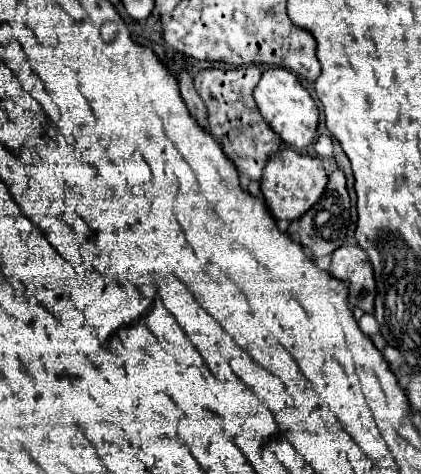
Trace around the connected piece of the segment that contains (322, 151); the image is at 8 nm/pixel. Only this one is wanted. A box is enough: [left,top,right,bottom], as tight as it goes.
[315,135,334,156]

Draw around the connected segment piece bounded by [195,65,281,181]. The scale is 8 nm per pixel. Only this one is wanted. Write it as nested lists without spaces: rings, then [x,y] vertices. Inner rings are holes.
[[[209,67],[195,75],[195,89],[207,105],[209,113],[209,133],[221,145],[225,155],[233,161],[235,169],[241,175],[247,175],[251,181],[259,181],[263,167],[267,165],[269,155],[281,149],[279,137],[263,121],[257,103],[253,99],[253,89],[259,83],[261,67]]]

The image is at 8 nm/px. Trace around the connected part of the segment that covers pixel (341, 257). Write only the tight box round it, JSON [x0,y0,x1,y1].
[329,245,375,313]

